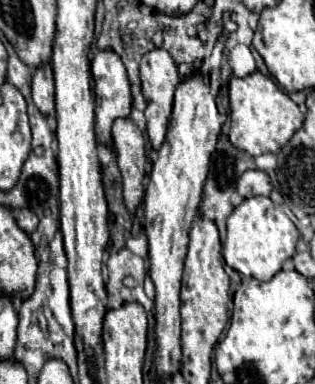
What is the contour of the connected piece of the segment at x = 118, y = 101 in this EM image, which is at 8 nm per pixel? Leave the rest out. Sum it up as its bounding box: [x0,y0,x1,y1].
[90,49,130,147]

